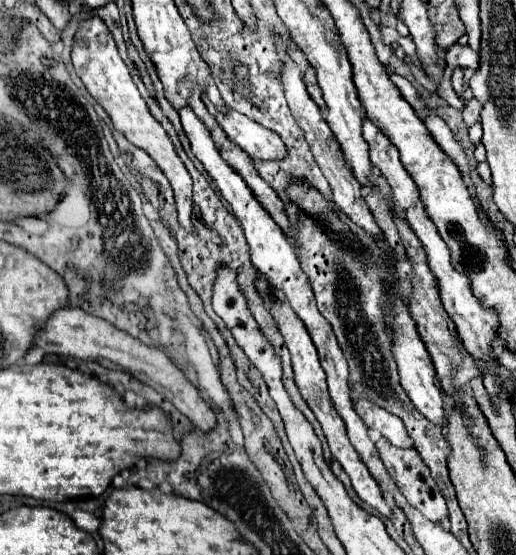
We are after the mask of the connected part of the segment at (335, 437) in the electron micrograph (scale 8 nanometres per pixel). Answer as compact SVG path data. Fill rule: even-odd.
M278 293L272 295L270 305L272 305L272 307L270 307L270 309L272 309L272 317L276 319L278 329L280 329L282 337L284 337L284 341L286 341L286 347L288 347L288 351L290 351L290 355L292 355L292 367L294 367L296 385L298 385L298 389L300 389L300 395L302 395L304 401L310 405L310 409L312 409L312 413L316 415L318 423L322 425L322 431L324 431L324 435L326 435L328 447L330 447L330 451L332 451L332 457L344 467L344 471L346 471L348 477L352 479L352 485L354 485L358 497L360 497L364 503L370 503L374 509L378 509L384 517L390 517L390 515L392 515L392 513L390 513L390 507L388 507L388 503L384 501L378 483L374 481L374 477L370 475L368 467L364 465L364 461L360 459L360 455L356 453L356 449L352 447L352 443L350 443L350 439L348 439L348 435L346 435L346 425L344 425L342 417L336 413L336 409L334 409L334 405L332 405L332 401L330 401L328 387L326 387L326 375L324 375L324 369L320 367L318 351L316 351L316 347L314 347L314 343L312 343L312 339L310 339L310 335L308 335L304 323L298 319L298 315L292 311L292 307L286 303L286 299L282 299Z

